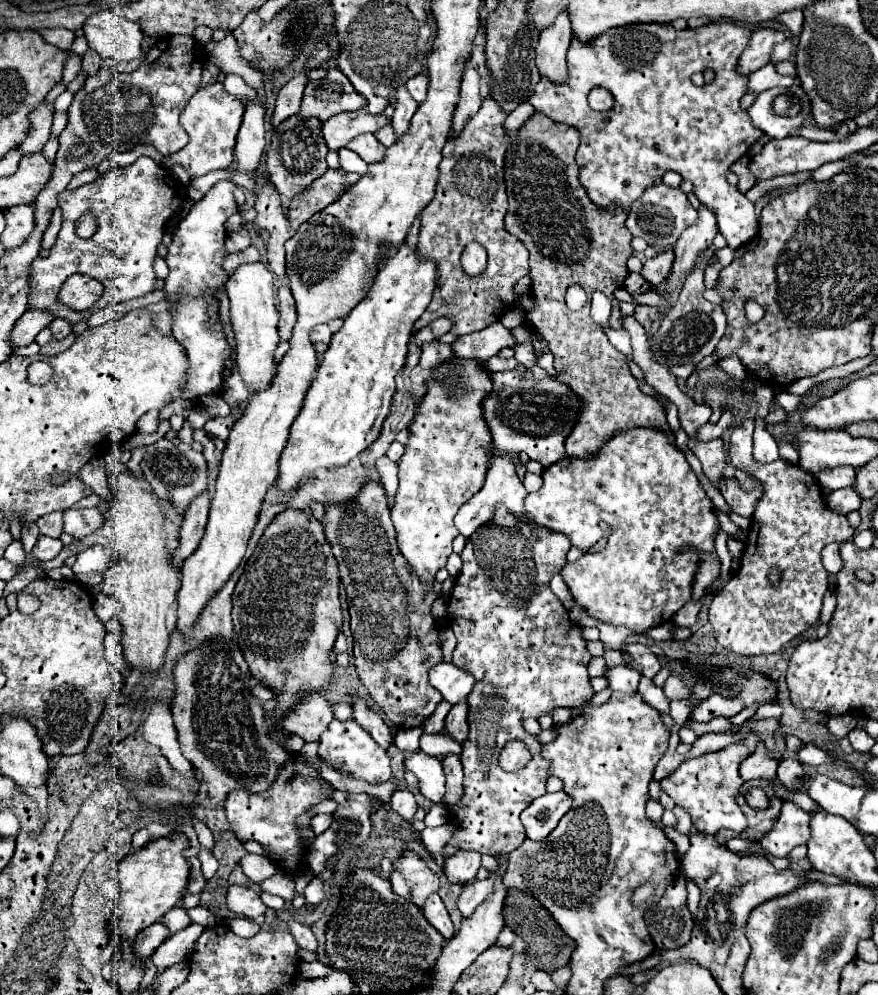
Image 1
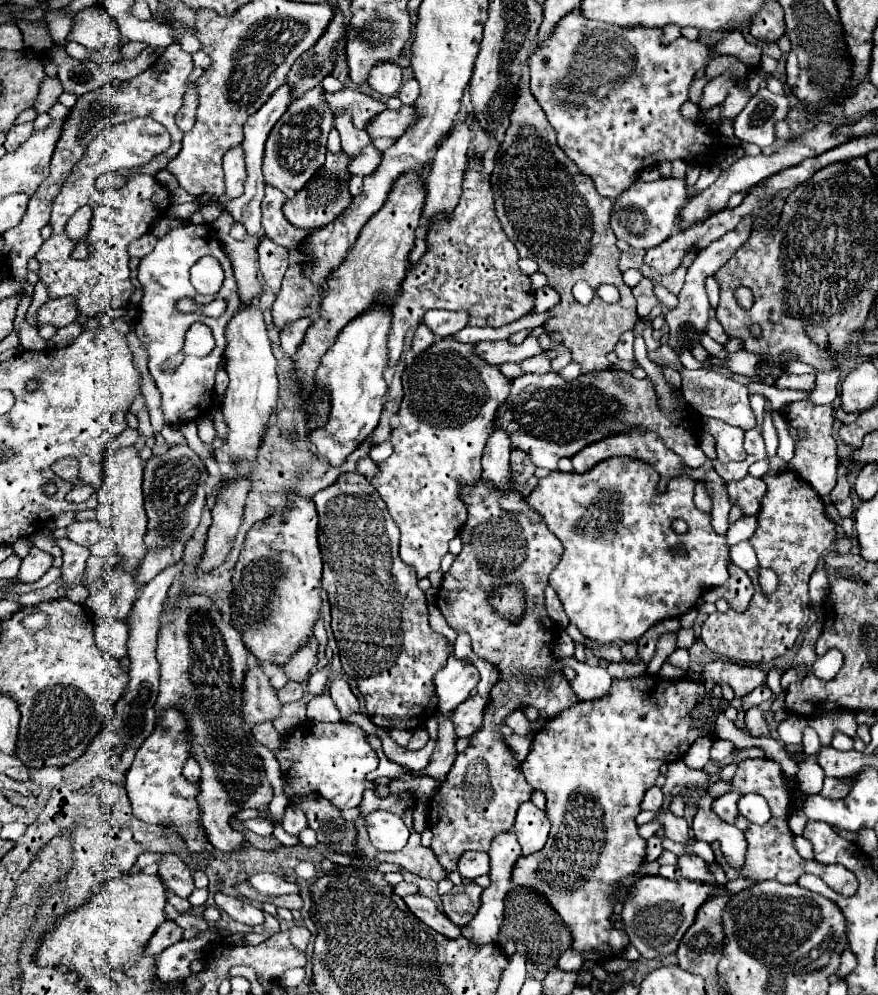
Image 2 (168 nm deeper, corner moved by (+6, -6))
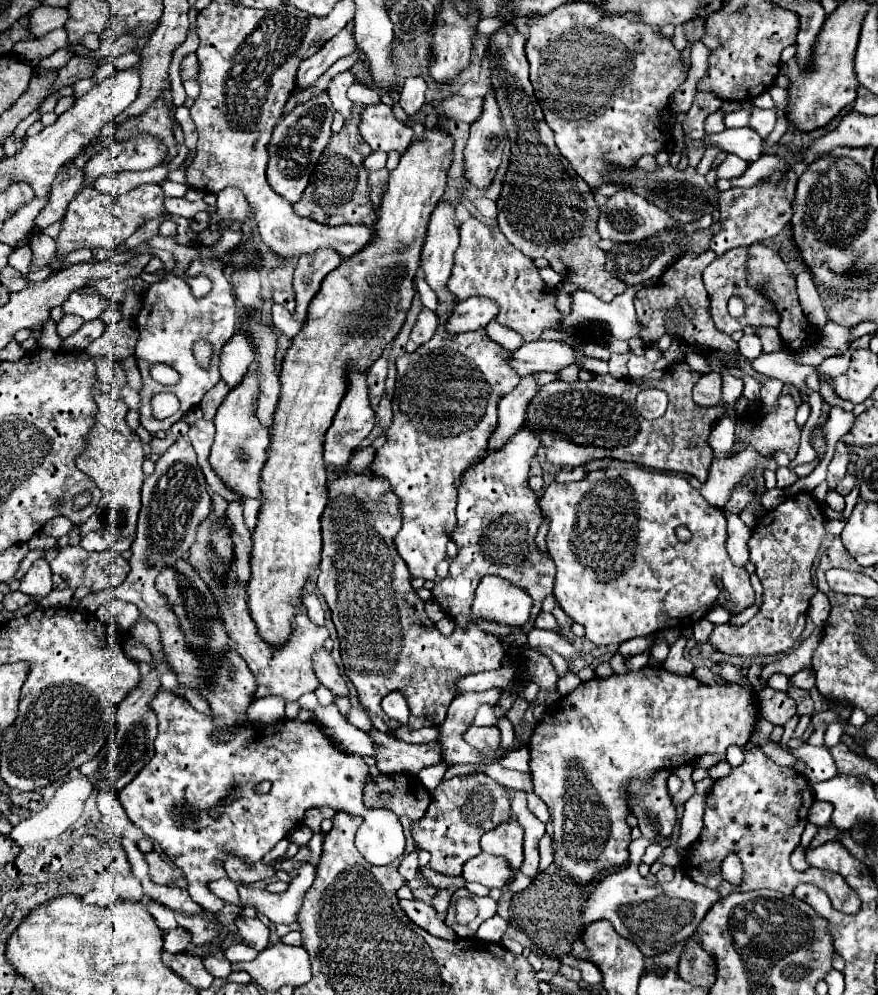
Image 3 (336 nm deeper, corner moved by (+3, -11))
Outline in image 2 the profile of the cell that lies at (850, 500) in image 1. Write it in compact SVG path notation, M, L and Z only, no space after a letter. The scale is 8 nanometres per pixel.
M840 476L836 488L830 492L830 498L832 498L832 502L836 504L836 502L840 502L840 500L846 500L848 494L850 494L850 482L848 482L846 476Z

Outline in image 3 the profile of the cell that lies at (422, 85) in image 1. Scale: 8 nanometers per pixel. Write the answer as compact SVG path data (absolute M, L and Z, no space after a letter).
M411 77L405 81L403 89L401 89L401 99L399 105L403 107L403 111L409 113L417 113L417 109L423 107L425 103L425 91L427 91L427 83L423 77Z

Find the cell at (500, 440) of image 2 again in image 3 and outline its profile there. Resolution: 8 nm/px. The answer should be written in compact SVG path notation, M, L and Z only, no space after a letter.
M521 377L519 385L499 401L499 421L489 437L489 451L497 451L507 445L509 439L521 429L525 423L525 405L529 405L537 387L539 385L531 377Z

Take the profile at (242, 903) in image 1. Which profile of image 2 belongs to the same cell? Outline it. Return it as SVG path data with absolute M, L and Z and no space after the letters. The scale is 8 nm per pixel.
M222 892L214 894L214 900L218 904L220 910L224 910L228 916L232 916L234 920L248 924L248 926L258 926L264 924L264 914L260 908L256 908L250 900L244 898L234 898L234 896L226 896Z

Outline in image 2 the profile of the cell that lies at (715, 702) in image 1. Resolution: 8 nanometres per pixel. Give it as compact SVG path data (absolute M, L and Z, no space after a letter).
M762 684L756 690L752 690L748 696L744 696L742 702L744 702L744 708L750 708L750 706L760 706L760 704L768 702L770 698L772 698L772 690L766 684Z

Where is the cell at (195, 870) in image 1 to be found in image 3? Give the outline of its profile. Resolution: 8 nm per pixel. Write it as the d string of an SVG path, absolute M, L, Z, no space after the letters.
M149 853L145 855L147 863L149 863L149 875L155 883L159 885L173 885L173 869L171 865L159 855L159 853Z

